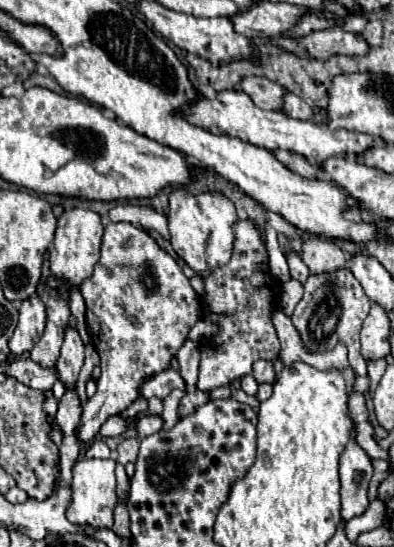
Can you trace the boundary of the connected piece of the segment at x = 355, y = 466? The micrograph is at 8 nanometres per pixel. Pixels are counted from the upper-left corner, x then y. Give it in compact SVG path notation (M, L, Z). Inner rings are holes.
M354 432L350 442L340 458L340 498L342 510L340 516L344 522L362 516L368 508L368 486L372 480L374 468L368 454L354 442Z

